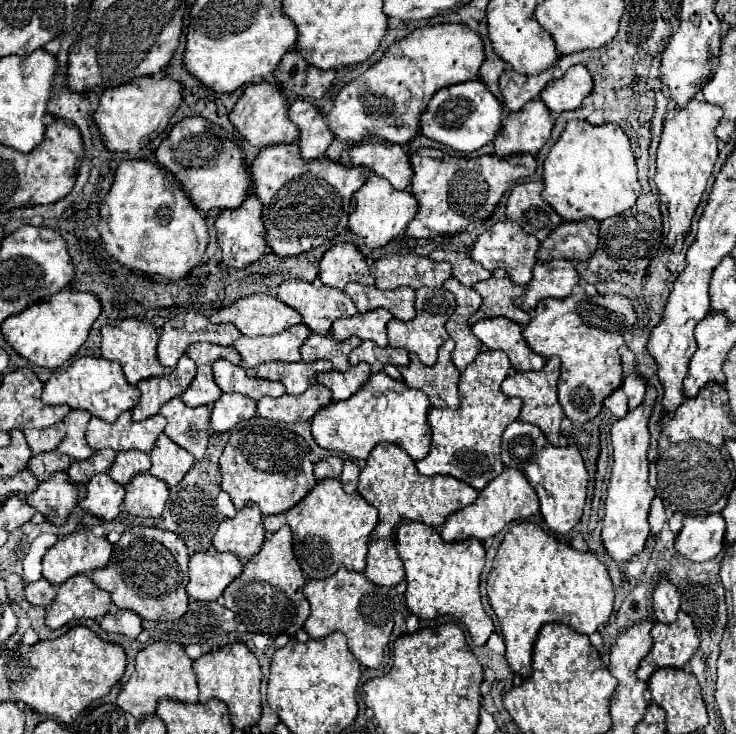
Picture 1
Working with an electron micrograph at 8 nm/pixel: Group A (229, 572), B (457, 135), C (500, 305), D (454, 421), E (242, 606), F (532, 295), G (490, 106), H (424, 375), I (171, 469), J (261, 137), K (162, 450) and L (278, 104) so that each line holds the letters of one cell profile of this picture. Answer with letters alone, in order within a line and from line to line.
A
B G
C
D
E
F
H
I K
J L

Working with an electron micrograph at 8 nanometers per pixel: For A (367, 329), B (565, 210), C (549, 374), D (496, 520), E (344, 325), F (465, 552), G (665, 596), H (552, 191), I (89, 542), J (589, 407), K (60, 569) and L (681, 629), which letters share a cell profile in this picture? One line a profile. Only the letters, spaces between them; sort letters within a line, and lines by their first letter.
A E
B H
C
D
F
G
I K
J
L

